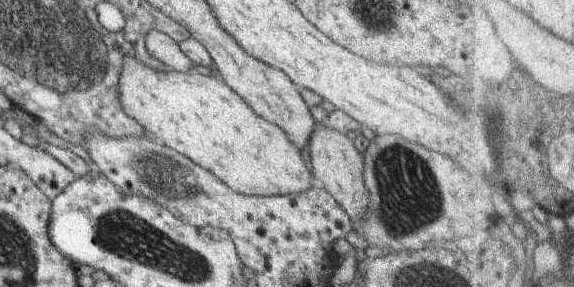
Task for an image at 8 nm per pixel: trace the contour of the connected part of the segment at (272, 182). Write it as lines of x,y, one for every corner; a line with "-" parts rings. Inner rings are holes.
134,56
124,60
120,75
120,102
126,116
134,119
145,131
196,166
211,172
231,191
257,197
302,194
316,185
312,170
301,158
300,149
274,123
264,120
216,74
203,76
195,66
187,73
165,68
155,71

